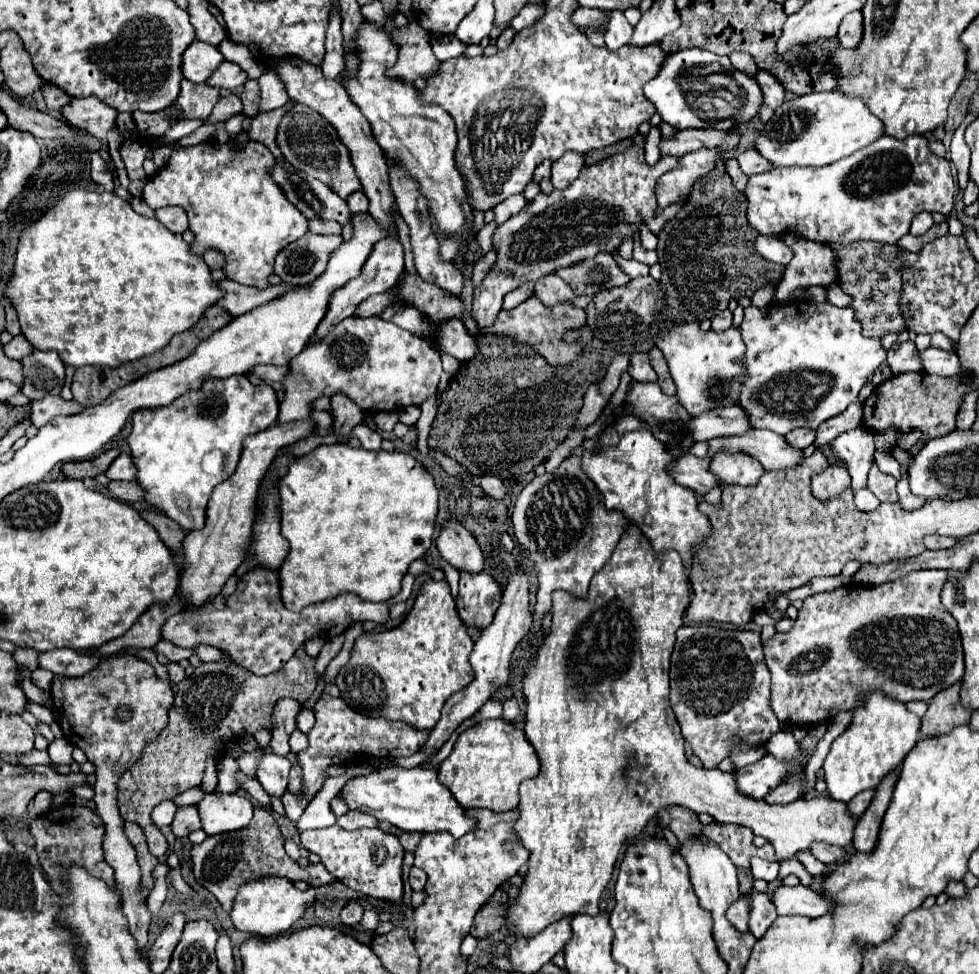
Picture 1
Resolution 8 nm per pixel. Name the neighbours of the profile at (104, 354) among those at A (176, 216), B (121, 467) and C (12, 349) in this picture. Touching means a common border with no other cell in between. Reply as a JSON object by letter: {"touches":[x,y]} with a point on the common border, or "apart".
{"A":{"touches":[166,227]},"B":"apart","C":{"touches":[28,341]}}

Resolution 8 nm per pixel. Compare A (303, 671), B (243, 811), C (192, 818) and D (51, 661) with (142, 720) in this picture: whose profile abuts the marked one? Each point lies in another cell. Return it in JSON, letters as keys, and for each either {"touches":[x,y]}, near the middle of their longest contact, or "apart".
{"A":{"touches":[139,757]},"B":"apart","C":"apart","D":{"touches":[79,676]}}

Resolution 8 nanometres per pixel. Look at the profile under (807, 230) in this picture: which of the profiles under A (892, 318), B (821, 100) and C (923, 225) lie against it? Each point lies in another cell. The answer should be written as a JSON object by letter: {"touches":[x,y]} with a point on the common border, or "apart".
{"A":{"touches":[863,241]},"B":{"touches":[831,162]},"C":{"touches":[914,217]}}

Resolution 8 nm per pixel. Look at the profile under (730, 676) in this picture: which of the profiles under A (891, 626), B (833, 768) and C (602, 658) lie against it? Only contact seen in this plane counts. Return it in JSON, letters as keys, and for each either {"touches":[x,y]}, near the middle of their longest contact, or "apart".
{"A":{"touches":[769,686]},"B":"apart","C":{"touches":[669,686]}}

